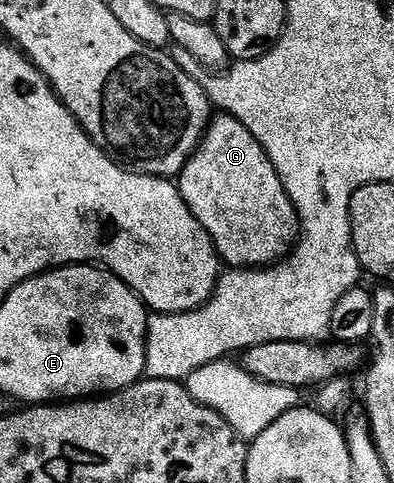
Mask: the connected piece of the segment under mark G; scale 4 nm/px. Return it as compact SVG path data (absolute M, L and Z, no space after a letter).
M217 113L210 118L209 128L205 130L205 136L201 138L200 145L197 146L197 150L193 152L193 156L189 159L184 169L181 170L179 186L181 189L181 196L187 201L191 213L197 218L199 225L203 225L203 229L207 229L207 233L215 245L215 249L217 250L217 254L222 264L229 263L225 265L228 265L233 269L264 269L266 267L272 267L275 263L281 262L281 260L286 258L289 252L296 247L297 236L299 234L297 206L291 201L291 197L287 193L287 189L283 185L283 181L279 177L275 165L271 165L271 161L267 157L263 145L259 145L259 141L255 141L255 137L251 137L247 125L243 125L235 117L231 117L224 113Z

